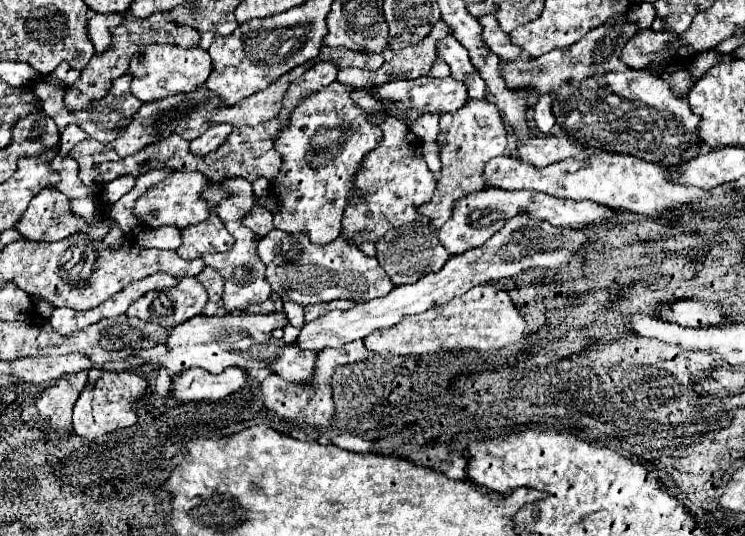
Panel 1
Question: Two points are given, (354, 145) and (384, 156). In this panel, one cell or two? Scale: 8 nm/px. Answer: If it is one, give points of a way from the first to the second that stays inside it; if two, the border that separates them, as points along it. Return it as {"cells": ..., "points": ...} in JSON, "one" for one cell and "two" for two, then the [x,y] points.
{"cells":"two","points":[[357,176],[357,173],[362,169],[363,161],[366,160],[367,155],[371,151],[378,149],[379,143],[383,140],[382,129],[371,122]]}

